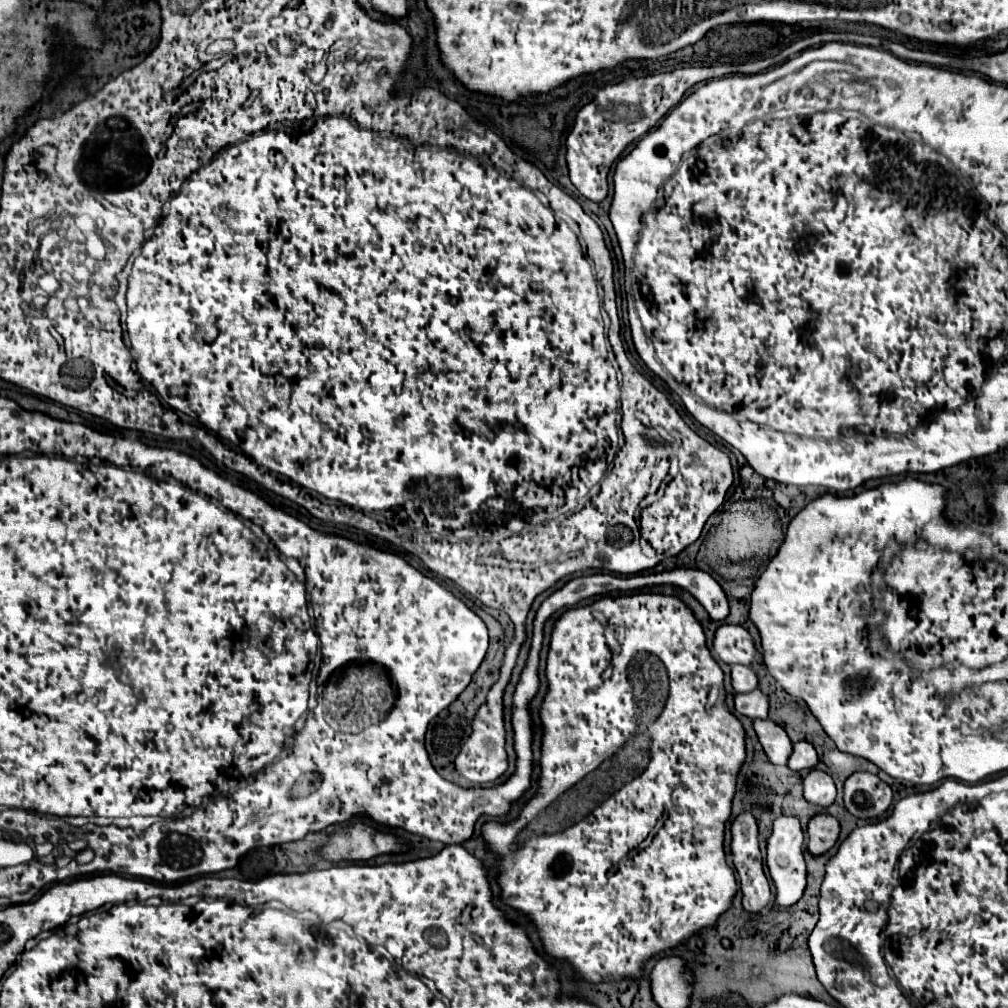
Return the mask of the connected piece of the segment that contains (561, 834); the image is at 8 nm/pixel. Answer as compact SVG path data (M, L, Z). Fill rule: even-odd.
M632 594L632 596L618 596L618 598L610 598L604 596L598 602L594 602L592 606L580 606L580 608L570 608L566 610L566 614L554 624L554 632L552 632L552 642L550 642L550 652L548 652L548 662L546 662L546 678L548 678L548 694L544 698L542 710L540 710L540 718L544 724L544 736L542 736L542 778L538 782L538 792L536 796L522 808L520 818L510 822L510 824L498 824L498 822L488 822L482 828L484 840L488 842L490 850L496 852L500 856L500 876L498 882L502 886L502 900L528 914L534 922L536 928L540 932L540 938L544 942L544 948L550 956L554 958L562 958L568 960L574 968L576 974L580 974L584 980L590 982L618 982L622 978L630 978L630 976L640 976L642 974L642 966L658 952L664 952L668 948L674 948L678 944L682 944L686 938L698 936L702 928L712 926L720 914L724 914L730 904L732 898L736 894L736 878L734 872L728 868L726 864L726 856L724 856L724 824L730 818L730 804L734 798L734 790L736 790L736 774L746 758L746 748L744 748L744 728L740 724L740 720L730 714L722 702L724 702L724 686L722 686L722 670L720 666L712 660L708 648L706 648L706 638L702 632L700 622L694 618L694 614L690 614L692 610L676 596L662 596L662 594ZM596 612L604 614L610 628L616 634L616 640L620 644L620 652L612 654L612 648L606 644L606 634L604 634L604 624L594 616ZM638 652L650 652L656 654L662 664L668 670L670 676L670 696L666 700L664 712L658 716L656 722L650 724L641 723L639 729L634 722L636 715L636 705L634 704L634 695L632 694L632 686L628 682L628 664L634 658L634 654ZM712 684L718 684L722 688L722 702L718 702L716 706L712 706L712 712L706 712L706 698L708 692L712 688ZM640 732L648 733L652 738L650 762L640 766L618 766L616 764L608 764L606 762L610 758L616 758L616 754L622 750L622 744L630 738L630 734L639 734ZM664 816L662 820L662 828L654 834L650 846L640 848L640 844L650 836L652 828L658 824L658 820Z

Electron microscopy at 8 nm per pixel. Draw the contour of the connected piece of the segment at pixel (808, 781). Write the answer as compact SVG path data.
M812 770L804 778L804 798L806 798L806 802L810 802L814 806L828 808L836 798L834 780L822 770Z

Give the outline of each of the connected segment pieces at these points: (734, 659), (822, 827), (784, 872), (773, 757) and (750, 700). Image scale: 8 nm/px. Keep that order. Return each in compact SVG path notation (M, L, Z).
M722 624L714 632L714 650L722 662L744 666L750 666L756 654L750 634L742 626L734 624Z
M818 814L808 822L808 842L806 842L806 850L812 856L822 856L824 852L828 852L836 840L838 840L838 832L840 832L840 824L834 816L830 814Z
M792 816L776 818L772 834L768 838L768 850L766 850L766 864L772 876L772 882L776 886L776 896L770 904L770 908L790 908L802 898L802 892L806 888L806 864L802 856L804 846L804 834L800 828L800 822Z
M752 720L752 726L756 730L756 736L758 736L768 760L772 764L786 764L786 760L792 752L792 742L790 742L788 734L772 720Z
M760 690L734 696L734 708L748 718L768 718L768 698Z

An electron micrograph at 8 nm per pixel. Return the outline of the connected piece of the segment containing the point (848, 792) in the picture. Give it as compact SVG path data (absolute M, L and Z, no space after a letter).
M854 772L844 782L844 806L856 818L878 818L892 804L892 790L878 776Z

